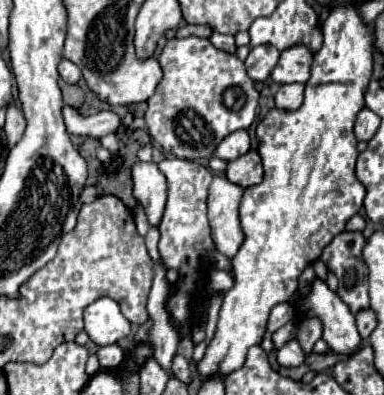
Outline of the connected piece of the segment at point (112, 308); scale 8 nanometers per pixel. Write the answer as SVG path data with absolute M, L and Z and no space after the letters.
M100 298L84 310L84 330L86 330L86 334L90 336L90 340L94 344L110 346L110 344L116 344L118 340L122 340L130 334L130 322L124 320L118 304L112 298Z

